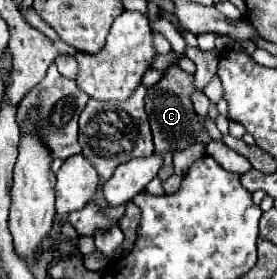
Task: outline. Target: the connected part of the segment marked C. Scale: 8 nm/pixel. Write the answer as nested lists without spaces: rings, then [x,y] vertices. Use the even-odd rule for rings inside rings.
[[[171,65],[165,71],[163,79],[155,87],[147,89],[145,109],[147,109],[151,131],[153,131],[155,153],[161,153],[161,157],[163,157],[163,165],[159,169],[159,179],[167,179],[167,177],[173,175],[173,153],[183,151],[189,145],[197,143],[201,139],[201,135],[205,133],[203,119],[197,117],[197,113],[193,109],[193,103],[191,103],[193,93],[195,93],[193,75],[181,71],[177,65]]]

